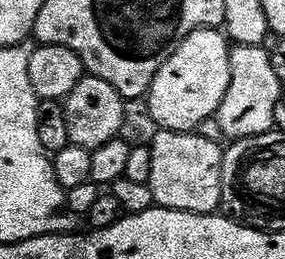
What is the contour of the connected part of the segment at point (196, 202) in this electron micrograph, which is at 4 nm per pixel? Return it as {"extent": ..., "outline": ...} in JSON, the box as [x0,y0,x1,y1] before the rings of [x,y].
{"extent":[148,131,225,216],"outline":[[[157,131],[154,142],[150,145],[152,161],[148,179],[155,207],[193,212],[199,216],[211,216],[221,211],[224,198],[222,170],[225,149],[219,148],[210,137],[200,135],[191,132]]]}

